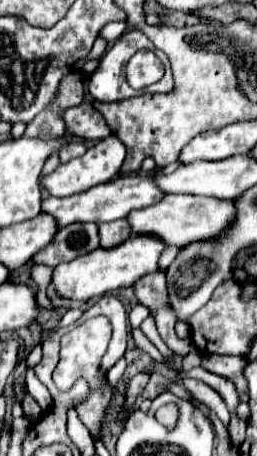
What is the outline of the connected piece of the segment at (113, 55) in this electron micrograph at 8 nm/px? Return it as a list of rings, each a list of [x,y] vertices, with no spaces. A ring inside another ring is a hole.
[[[138,30],[124,32],[124,34],[114,42],[114,46],[102,56],[98,68],[92,72],[90,82],[88,82],[88,94],[90,94],[94,100],[98,100],[98,102],[120,102],[120,100],[126,100],[126,98],[130,98],[130,96],[138,96],[138,94],[146,94],[146,92],[162,92],[162,94],[168,94],[168,92],[172,92],[172,90],[174,90],[174,80],[172,80],[168,56],[166,56],[164,52],[156,50],[156,46],[154,46],[142,32],[138,32]],[[142,48],[148,48],[148,50],[152,50],[152,52],[158,54],[158,58],[162,60],[162,64],[166,66],[166,74],[164,74],[164,78],[162,78],[160,82],[156,82],[156,84],[152,84],[152,86],[146,86],[146,88],[140,88],[140,90],[134,90],[134,88],[130,88],[130,84],[126,84],[126,64],[128,64],[130,56],[134,56],[134,54],[136,54],[138,50],[142,50]]]

